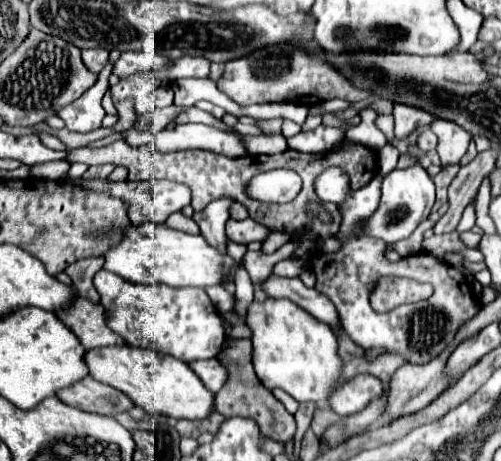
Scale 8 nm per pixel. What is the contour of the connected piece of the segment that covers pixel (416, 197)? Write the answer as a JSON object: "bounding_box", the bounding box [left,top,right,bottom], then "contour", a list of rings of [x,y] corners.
{"bounding_box":[365,166,435,244],"contour":[[[411,166],[405,170],[393,170],[383,178],[383,196],[377,212],[367,220],[365,232],[393,244],[409,238],[411,232],[426,220],[435,201],[435,184],[423,166]]]}

